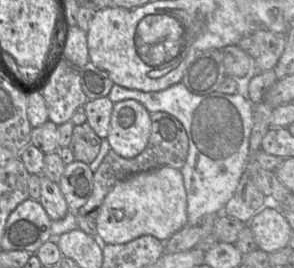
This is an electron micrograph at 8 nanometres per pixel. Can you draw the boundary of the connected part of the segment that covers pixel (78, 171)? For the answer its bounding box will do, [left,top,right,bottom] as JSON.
[58,161,93,212]

